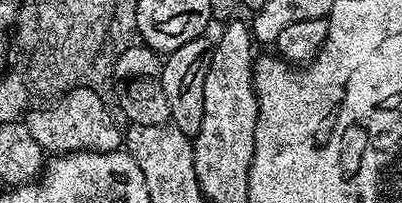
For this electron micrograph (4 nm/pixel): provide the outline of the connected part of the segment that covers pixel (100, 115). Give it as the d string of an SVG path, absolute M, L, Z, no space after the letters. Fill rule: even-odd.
M79 86L58 98L55 107L43 105L32 108L25 117L25 124L46 154L69 155L73 152L116 152L121 145L119 129L111 115L106 98L87 86Z

